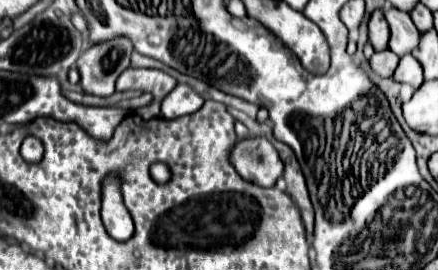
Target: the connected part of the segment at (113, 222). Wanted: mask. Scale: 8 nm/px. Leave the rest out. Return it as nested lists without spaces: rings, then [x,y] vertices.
[[[111,177],[103,183],[103,209],[101,209],[103,225],[107,233],[117,241],[129,241],[133,237],[133,219],[129,211],[123,207],[119,179]]]

